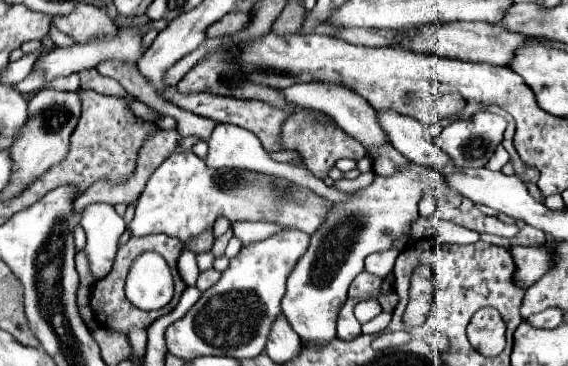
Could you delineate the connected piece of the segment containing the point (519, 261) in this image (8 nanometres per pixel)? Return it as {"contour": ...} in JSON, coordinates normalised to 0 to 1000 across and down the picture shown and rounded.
{"contour":[[[896,672],[896,683],[903,689],[903,716],[907,716],[907,770],[917,776],[921,787],[935,781],[942,765],[949,765],[949,754],[956,754],[963,743],[963,732],[970,732],[970,694],[942,678],[942,672]]]}

